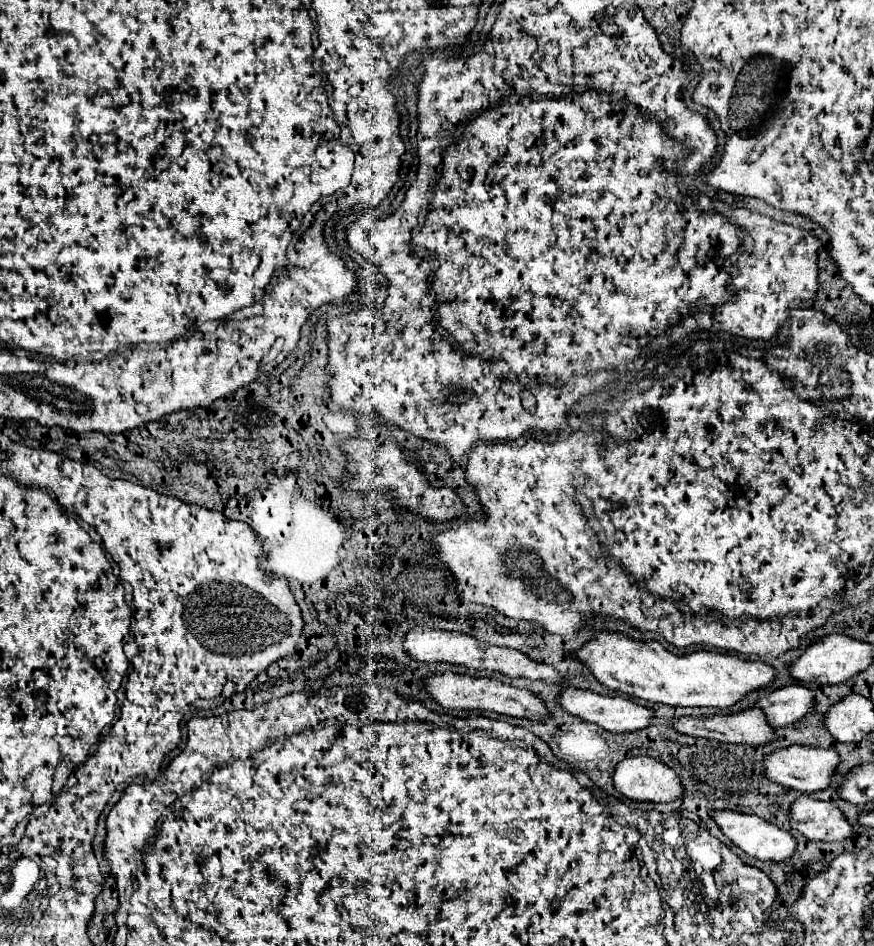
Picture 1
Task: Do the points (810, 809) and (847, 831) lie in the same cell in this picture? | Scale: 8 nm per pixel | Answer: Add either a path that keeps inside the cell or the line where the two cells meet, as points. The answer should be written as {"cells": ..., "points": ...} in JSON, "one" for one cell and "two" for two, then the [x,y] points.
{"cells":"one","points":[[824,824]]}

